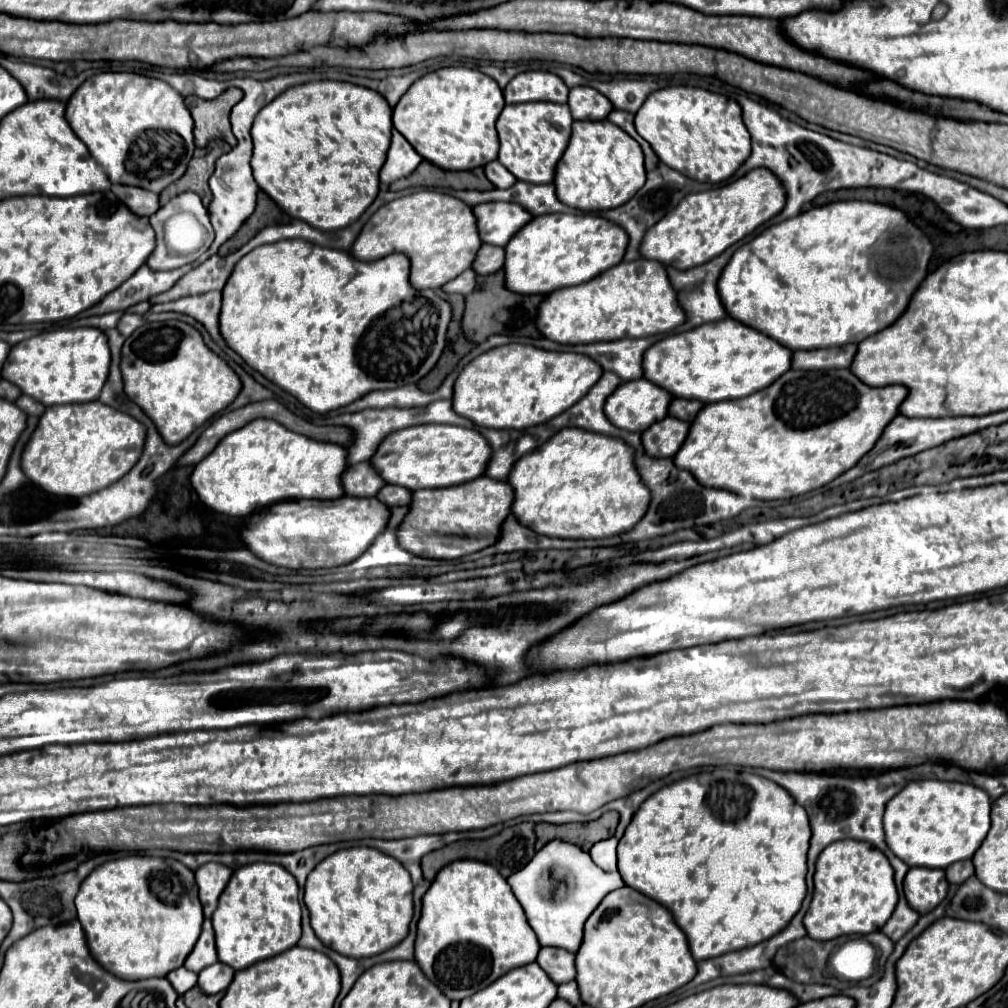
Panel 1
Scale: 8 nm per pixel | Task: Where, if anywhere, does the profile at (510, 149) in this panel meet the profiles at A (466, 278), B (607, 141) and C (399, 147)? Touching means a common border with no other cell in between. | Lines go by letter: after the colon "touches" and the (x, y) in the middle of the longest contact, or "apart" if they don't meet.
A: apart
B: touches (563, 152)
C: apart

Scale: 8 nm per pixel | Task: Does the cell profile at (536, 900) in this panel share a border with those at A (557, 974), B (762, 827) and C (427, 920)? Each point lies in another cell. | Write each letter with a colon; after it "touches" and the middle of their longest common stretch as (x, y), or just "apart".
A: touches (559, 947)
B: touches (621, 877)
C: touches (524, 912)

